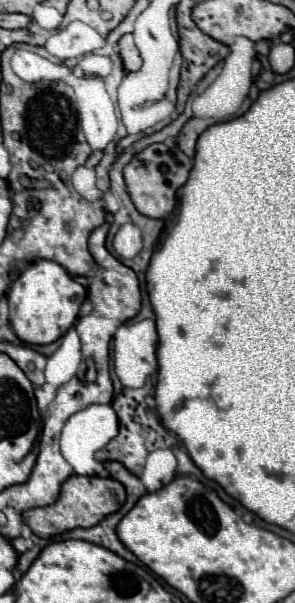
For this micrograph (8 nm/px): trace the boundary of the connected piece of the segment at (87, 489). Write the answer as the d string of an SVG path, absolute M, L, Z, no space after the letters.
M70 476L62 484L62 492L58 502L42 508L34 508L30 512L24 512L26 524L30 530L40 538L52 538L58 534L64 534L74 528L90 528L104 520L104 516L116 512L126 500L124 486L114 478L98 478L98 476Z

